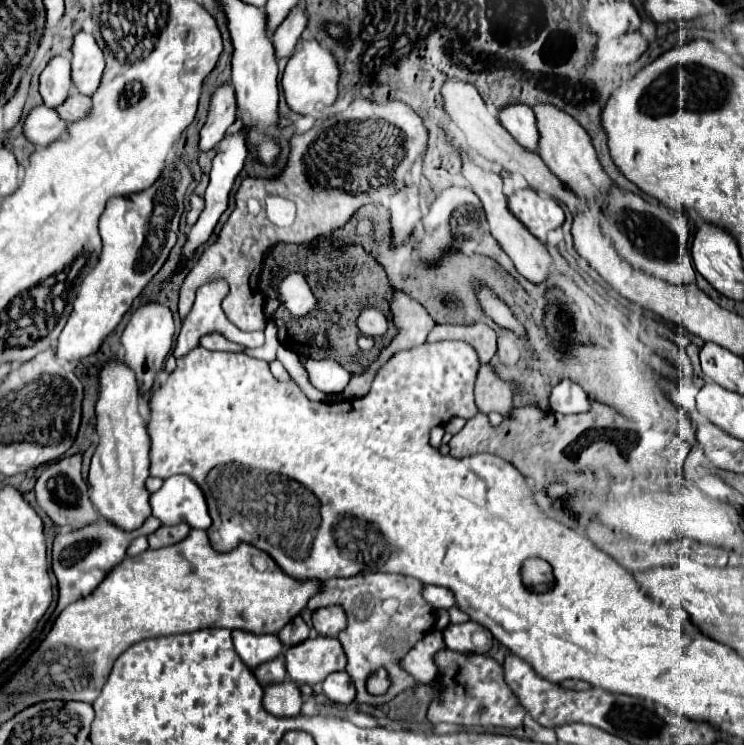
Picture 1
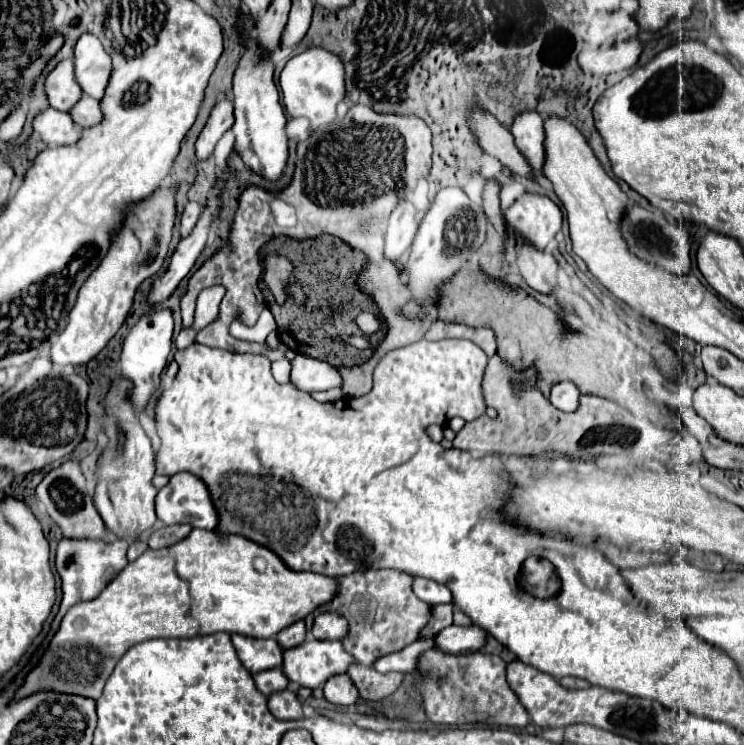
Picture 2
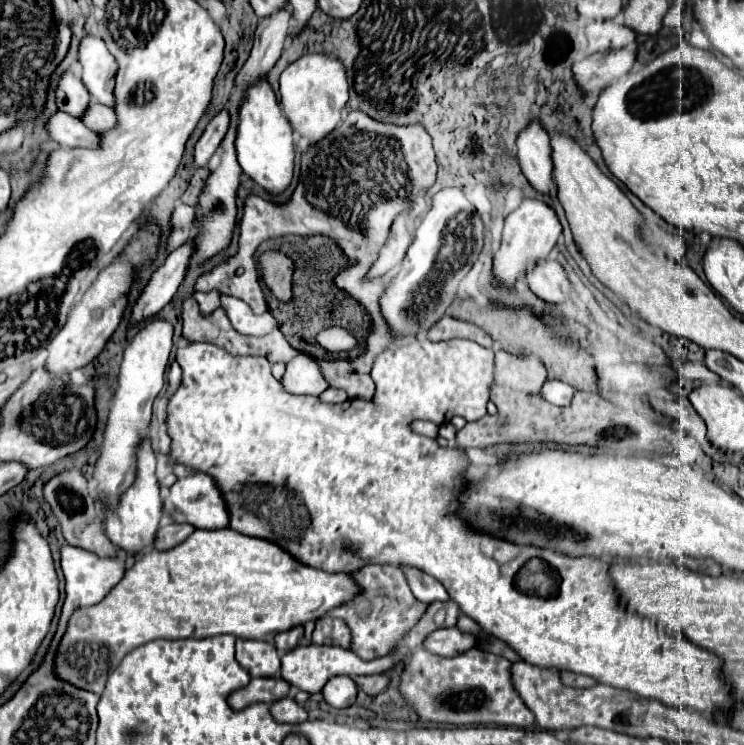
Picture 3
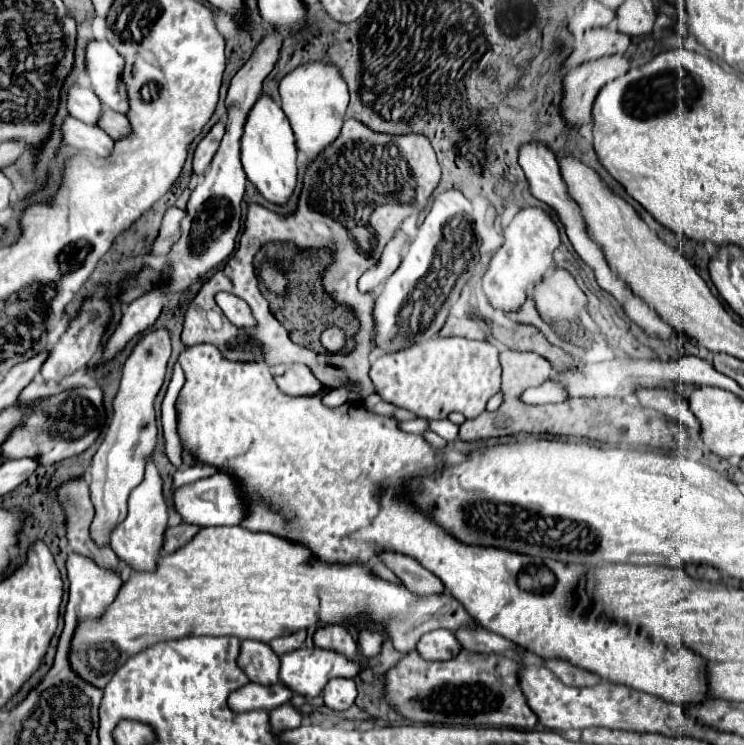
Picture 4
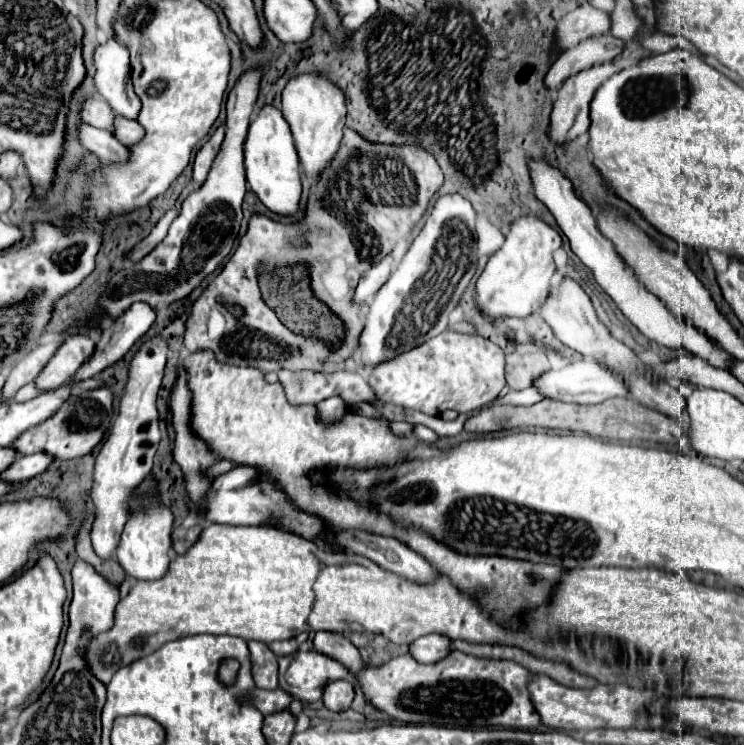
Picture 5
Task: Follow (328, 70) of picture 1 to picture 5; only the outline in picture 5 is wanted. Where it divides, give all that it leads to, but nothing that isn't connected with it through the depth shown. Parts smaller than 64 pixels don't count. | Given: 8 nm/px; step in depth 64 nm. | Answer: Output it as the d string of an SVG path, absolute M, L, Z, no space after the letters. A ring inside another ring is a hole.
M302 74L292 78L284 92L282 92L282 114L286 122L292 128L294 144L300 156L300 162L304 166L304 174L316 184L322 176L324 168L332 164L336 158L336 152L340 148L344 124L346 124L346 106L344 106L344 94L326 78L314 76L314 74Z

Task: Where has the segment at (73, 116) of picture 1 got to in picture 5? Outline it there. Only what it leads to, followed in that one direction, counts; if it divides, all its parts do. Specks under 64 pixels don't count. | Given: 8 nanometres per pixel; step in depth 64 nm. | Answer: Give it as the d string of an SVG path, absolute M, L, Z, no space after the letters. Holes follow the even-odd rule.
M116 118L116 126L114 126L114 136L126 144L126 146L132 146L132 144L138 144L144 136L144 128L140 128L140 124L136 120L126 120L126 118Z

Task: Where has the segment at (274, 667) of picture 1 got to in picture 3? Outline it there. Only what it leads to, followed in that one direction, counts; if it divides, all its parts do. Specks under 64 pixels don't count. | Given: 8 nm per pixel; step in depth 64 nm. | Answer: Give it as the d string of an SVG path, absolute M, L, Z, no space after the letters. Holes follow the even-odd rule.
M280 676L276 678L252 678L248 686L244 686L242 690L236 690L232 698L228 698L228 704L234 710L242 710L244 706L256 704L256 702L264 702L264 704L272 704L280 698L286 698L290 694L290 684L286 680L282 680Z

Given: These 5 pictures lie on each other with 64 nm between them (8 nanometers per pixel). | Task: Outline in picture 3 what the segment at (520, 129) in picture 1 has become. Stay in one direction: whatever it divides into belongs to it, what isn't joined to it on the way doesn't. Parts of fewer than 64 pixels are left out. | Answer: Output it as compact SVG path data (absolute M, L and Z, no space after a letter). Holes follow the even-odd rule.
M530 124L524 132L520 132L516 144L518 164L532 188L540 194L556 198L556 180L552 180L550 136L538 124Z

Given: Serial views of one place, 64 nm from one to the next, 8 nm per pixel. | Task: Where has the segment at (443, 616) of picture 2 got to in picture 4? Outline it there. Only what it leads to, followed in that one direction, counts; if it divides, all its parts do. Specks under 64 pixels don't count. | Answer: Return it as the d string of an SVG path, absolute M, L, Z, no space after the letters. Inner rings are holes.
M240 526L202 528L190 544L176 550L172 556L164 556L156 572L132 572L130 580L122 584L104 618L80 620L80 628L72 640L70 662L84 680L104 688L118 666L122 666L130 656L140 654L142 650L164 640L178 640L184 636L236 636L240 640L250 638L270 642L310 626L346 626L352 620L364 620L382 626L394 648L400 652L414 650L416 642L426 632L438 628L456 632L460 630L460 624L462 628L478 626L478 622L468 616L466 608L446 590L440 592L440 596L416 596L414 592L408 592L402 582L390 582L376 576L368 564L324 562L312 556L306 544L296 544L268 532L248 532Z

